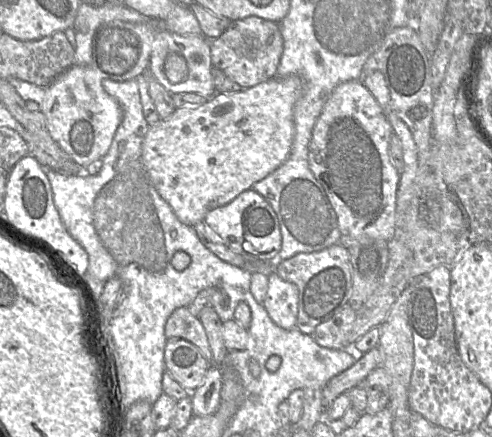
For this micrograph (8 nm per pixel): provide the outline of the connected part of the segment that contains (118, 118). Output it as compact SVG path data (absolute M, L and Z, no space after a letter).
M73 65L49 86L42 105L51 138L81 167L106 155L123 119L120 104L105 92L102 80L92 67Z

